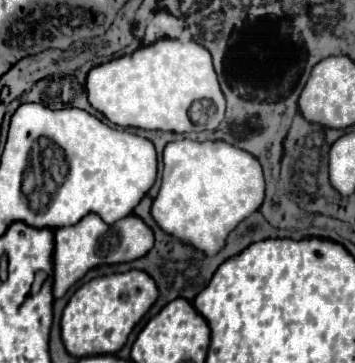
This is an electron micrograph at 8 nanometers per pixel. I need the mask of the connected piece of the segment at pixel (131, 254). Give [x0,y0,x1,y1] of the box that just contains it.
[53,215,153,299]

